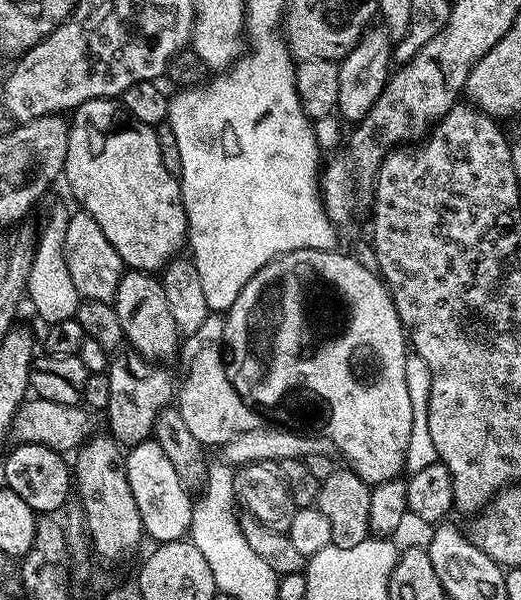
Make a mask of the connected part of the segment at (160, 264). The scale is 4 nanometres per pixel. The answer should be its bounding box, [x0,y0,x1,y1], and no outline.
[63,99,187,272]

